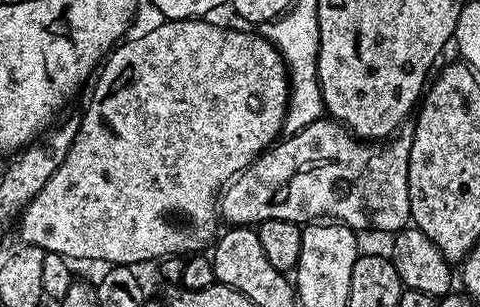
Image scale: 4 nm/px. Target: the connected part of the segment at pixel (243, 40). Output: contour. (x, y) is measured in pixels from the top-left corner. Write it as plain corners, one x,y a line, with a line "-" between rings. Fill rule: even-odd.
207,19
164,20
159,23
163,25
155,25
148,33
143,33
132,41
124,40
110,50
94,78
95,90
91,93
91,102
88,103
83,117
78,118
79,130
69,147
69,155
65,155
65,163
61,163
61,167
53,171
49,183
41,187
39,194
27,204
21,214
18,222
19,233
26,244
36,245
41,247
44,253
56,253
76,262
108,261
106,264
111,267
139,267
142,261
154,262
164,257
191,255
196,251
206,250
203,248
207,244
208,248
216,240
217,198
223,186
236,173
242,173
247,166
255,162
255,158
260,157
266,149
271,148
283,133
283,120
287,114
289,98
289,74
283,56
275,50
275,44
266,41
258,32
248,31
246,28
222,29
221,26
210,25
209,22

